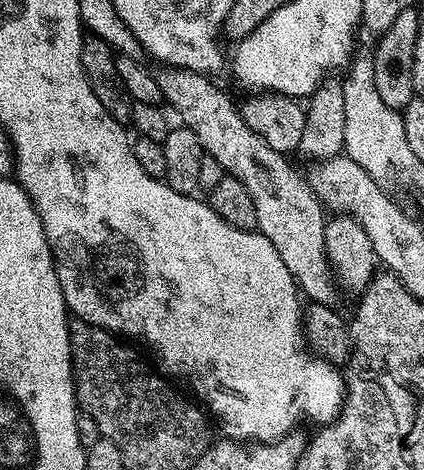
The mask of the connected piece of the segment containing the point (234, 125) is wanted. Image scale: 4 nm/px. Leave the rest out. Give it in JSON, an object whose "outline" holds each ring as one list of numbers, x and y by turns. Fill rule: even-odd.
{"outline":[[178,69,160,72,157,75,159,88,164,100,171,102,170,110,179,114,178,122,182,126,197,133,204,154,213,157,224,174,241,181,248,190,256,210,256,230,272,242,300,292,310,302,330,304,337,292,337,281,324,245,327,213,310,184,293,169,286,154,270,148,261,136,249,129,237,103,235,107,234,101,214,83,214,78]]}

